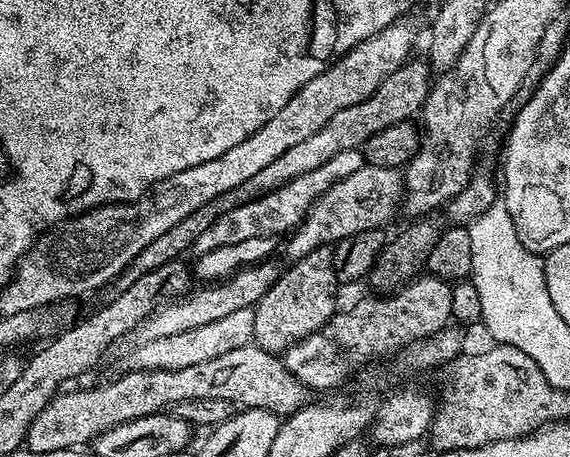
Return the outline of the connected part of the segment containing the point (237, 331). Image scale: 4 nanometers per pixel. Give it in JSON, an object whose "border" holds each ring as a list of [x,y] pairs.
{"border":[[[247,308],[230,312],[223,319],[216,319],[203,327],[195,327],[189,331],[178,332],[177,335],[163,339],[141,343],[130,353],[131,369],[180,369],[191,367],[193,363],[201,363],[205,359],[217,359],[217,355],[225,355],[225,351],[237,351],[237,347],[245,347],[255,341],[255,310]]]}

